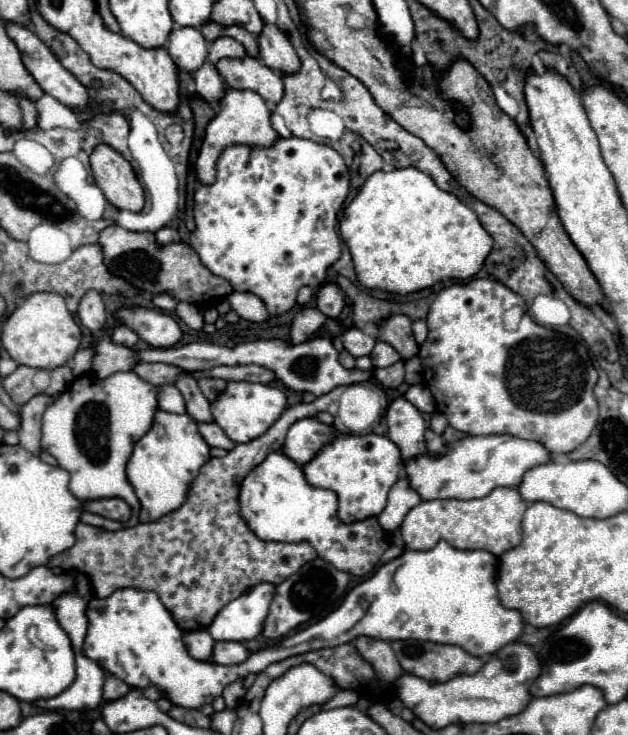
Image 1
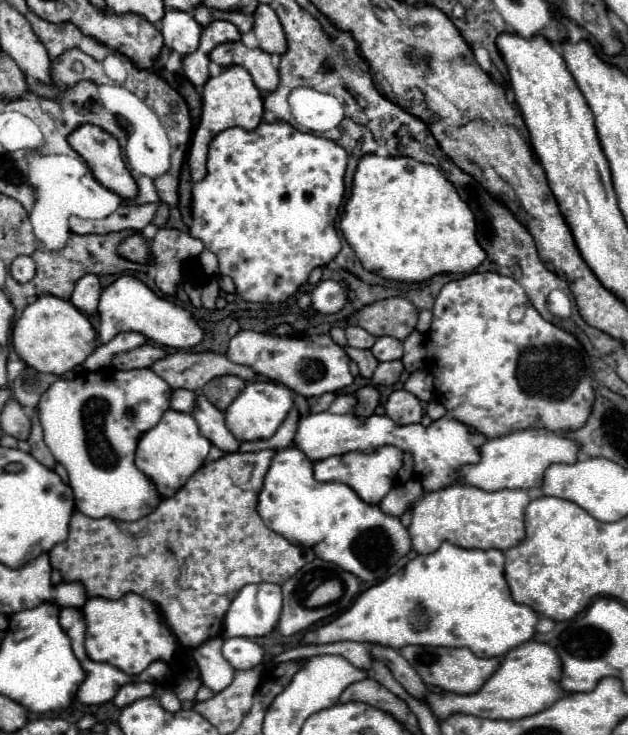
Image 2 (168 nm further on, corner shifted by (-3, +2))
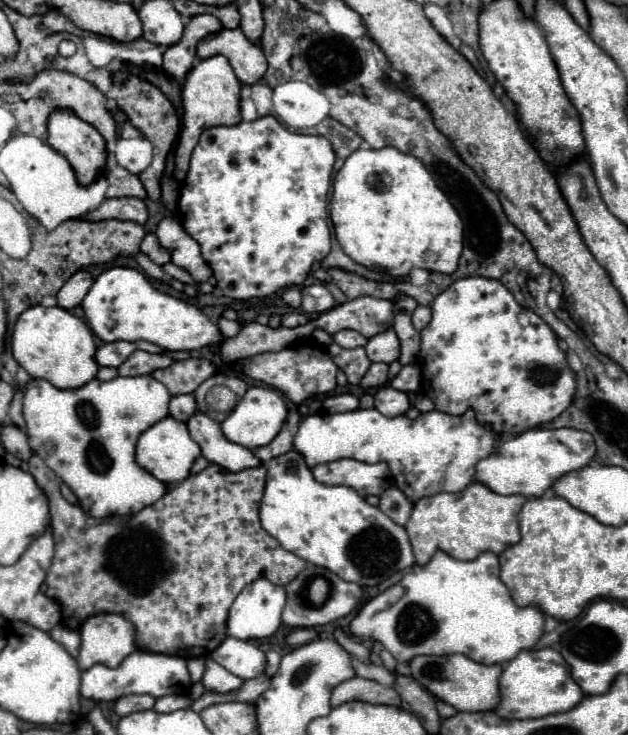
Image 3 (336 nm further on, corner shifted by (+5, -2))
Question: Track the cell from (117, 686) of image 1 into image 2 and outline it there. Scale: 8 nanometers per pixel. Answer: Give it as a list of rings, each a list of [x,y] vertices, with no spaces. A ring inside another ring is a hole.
[[[138,681],[138,683],[126,683],[118,689],[118,693],[114,695],[114,705],[116,707],[126,707],[128,703],[136,701],[136,699],[142,699],[142,697],[150,697],[154,695],[154,685],[152,683],[146,683],[146,681]]]

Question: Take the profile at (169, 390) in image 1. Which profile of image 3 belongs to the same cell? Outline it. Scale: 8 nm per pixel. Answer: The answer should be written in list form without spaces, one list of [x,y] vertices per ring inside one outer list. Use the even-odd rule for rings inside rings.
[[[176,395],[170,401],[170,415],[178,421],[188,421],[196,413],[196,401],[192,395]]]

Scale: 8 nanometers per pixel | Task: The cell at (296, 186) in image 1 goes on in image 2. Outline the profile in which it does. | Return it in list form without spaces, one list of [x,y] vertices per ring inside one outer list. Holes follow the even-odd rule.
[[[262,121],[258,125],[258,129],[254,129],[254,131],[244,131],[242,127],[226,129],[226,131],[218,133],[210,143],[208,175],[202,181],[194,183],[194,189],[192,189],[194,223],[190,227],[190,235],[200,239],[206,245],[206,249],[218,257],[220,273],[232,277],[240,297],[244,297],[246,301],[254,301],[254,303],[282,303],[288,297],[292,297],[308,281],[308,275],[312,273],[312,269],[324,267],[326,263],[330,263],[340,253],[342,242],[336,228],[336,220],[339,216],[340,203],[344,199],[346,161],[348,161],[348,153],[340,145],[336,145],[334,141],[312,135],[312,133],[300,133],[298,129],[294,129],[292,125],[288,125],[284,121],[276,121],[276,123]]]

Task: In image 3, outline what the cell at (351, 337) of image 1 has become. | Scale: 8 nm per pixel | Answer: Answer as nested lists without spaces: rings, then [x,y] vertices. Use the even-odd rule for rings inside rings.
[[[344,329],[344,331],[338,331],[334,337],[332,337],[340,347],[344,349],[354,349],[354,347],[362,347],[366,343],[366,339],[358,333],[358,331],[350,331],[350,329]]]

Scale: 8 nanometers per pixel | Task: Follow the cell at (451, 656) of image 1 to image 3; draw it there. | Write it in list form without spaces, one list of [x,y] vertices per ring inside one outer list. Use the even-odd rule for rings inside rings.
[[[446,655],[446,657],[416,657],[410,661],[412,677],[424,685],[432,695],[450,703],[456,711],[494,711],[500,703],[498,679],[502,675],[502,665],[484,665],[468,659],[466,655]]]

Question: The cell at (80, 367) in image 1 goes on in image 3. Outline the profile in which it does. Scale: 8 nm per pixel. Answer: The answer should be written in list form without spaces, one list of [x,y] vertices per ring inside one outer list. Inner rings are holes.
[[[110,267],[90,287],[82,301],[84,317],[98,339],[112,341],[150,341],[168,351],[192,351],[222,343],[218,327],[192,303],[158,291],[144,273],[130,267]]]

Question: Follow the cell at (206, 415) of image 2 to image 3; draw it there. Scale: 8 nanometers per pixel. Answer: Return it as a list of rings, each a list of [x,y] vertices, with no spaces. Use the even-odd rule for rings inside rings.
[[[194,413],[186,425],[188,425],[190,437],[200,445],[202,457],[206,457],[208,463],[218,463],[228,471],[242,471],[246,467],[262,465],[262,461],[250,449],[230,443],[222,435],[220,425],[212,421],[208,415]]]

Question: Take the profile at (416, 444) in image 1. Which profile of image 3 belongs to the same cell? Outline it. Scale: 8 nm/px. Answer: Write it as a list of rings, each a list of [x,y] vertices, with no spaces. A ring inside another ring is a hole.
[[[390,385],[378,389],[378,393],[374,395],[374,405],[376,409],[386,415],[386,417],[396,417],[408,411],[410,407],[410,399],[404,391],[394,391]]]

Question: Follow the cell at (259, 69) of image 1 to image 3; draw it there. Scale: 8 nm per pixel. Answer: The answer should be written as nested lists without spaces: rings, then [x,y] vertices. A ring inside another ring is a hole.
[[[240,27],[236,29],[222,29],[214,35],[208,35],[202,39],[196,47],[196,53],[200,59],[212,57],[212,55],[224,55],[240,83],[252,85],[266,73],[266,57],[260,45],[248,41]]]

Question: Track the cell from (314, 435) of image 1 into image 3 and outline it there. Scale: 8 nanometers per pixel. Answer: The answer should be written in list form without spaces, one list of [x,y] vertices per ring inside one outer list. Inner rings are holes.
[[[356,409],[346,413],[322,413],[310,415],[300,423],[300,429],[294,437],[294,449],[306,459],[306,465],[312,469],[320,463],[330,463],[336,459],[356,459],[364,463],[388,463],[398,489],[408,497],[408,501],[418,501],[422,497],[430,497],[436,493],[462,493],[472,481],[476,473],[476,463],[496,451],[498,435],[490,425],[478,423],[474,411],[466,411],[464,415],[446,415],[442,411],[422,413],[418,419],[408,419],[406,415],[386,417],[378,409]]]

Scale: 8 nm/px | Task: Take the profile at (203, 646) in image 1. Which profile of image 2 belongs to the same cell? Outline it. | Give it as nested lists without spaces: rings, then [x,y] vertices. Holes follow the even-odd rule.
[[[222,637],[208,639],[206,643],[202,643],[202,647],[192,649],[192,657],[200,669],[202,683],[210,687],[214,693],[220,693],[234,679],[234,667],[226,663],[220,649],[222,649]]]

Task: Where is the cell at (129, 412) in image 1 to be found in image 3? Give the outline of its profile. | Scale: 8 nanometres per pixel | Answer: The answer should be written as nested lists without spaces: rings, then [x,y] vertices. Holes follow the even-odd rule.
[[[152,375],[116,377],[112,381],[92,379],[78,389],[56,389],[44,379],[30,379],[22,385],[24,391],[24,419],[30,447],[42,455],[44,463],[76,493],[82,509],[92,517],[128,515],[138,513],[166,493],[166,483],[154,479],[146,469],[136,463],[138,437],[168,417],[168,403],[172,395]]]

